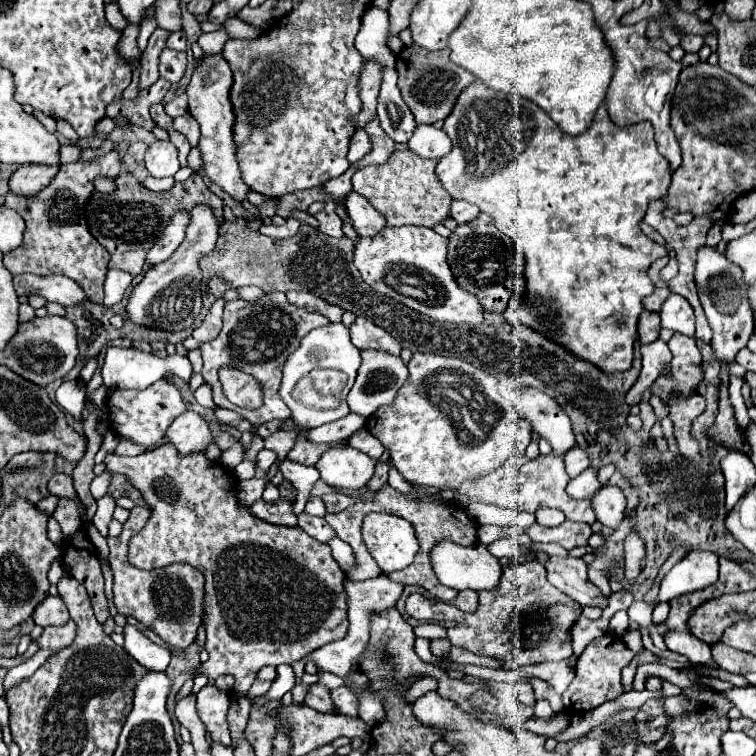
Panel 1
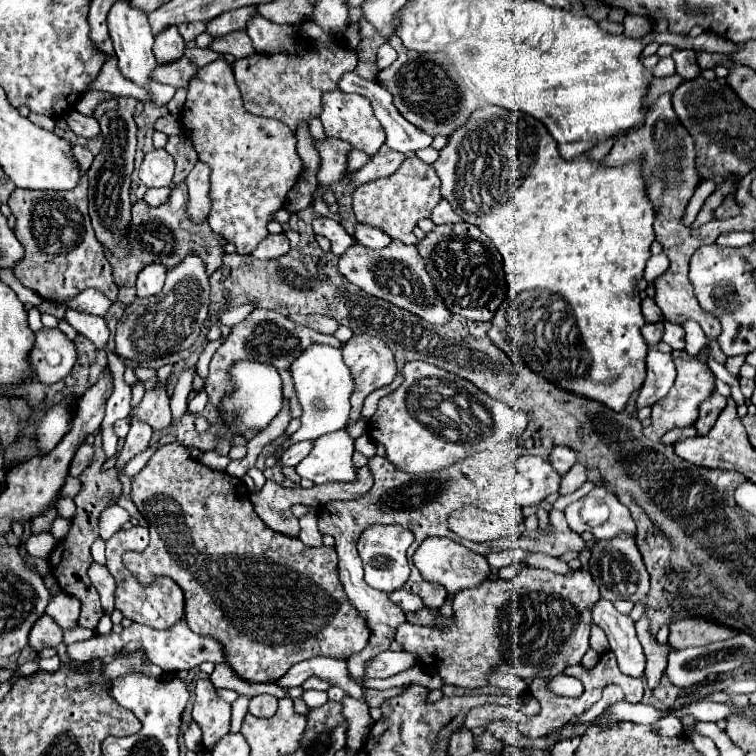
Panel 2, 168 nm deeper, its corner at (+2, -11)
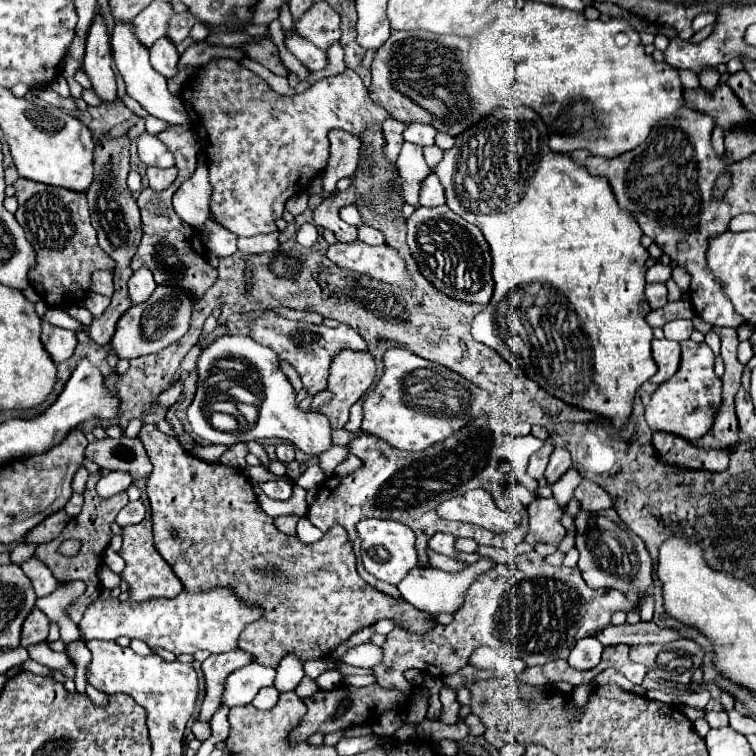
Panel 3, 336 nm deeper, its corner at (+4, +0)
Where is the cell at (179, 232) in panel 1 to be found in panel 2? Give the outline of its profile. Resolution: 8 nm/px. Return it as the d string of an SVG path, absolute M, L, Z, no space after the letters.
M160 263L144 267L138 273L138 279L136 279L138 297L150 297L150 295L160 293L162 285L164 285L164 279L166 279L166 269L160 267Z

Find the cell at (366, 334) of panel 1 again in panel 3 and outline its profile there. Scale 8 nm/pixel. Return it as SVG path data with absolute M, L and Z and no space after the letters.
M344 350L332 360L328 390L334 392L334 398L322 408L322 414L328 416L332 428L344 428L350 406L372 386L374 378L376 362L370 350Z

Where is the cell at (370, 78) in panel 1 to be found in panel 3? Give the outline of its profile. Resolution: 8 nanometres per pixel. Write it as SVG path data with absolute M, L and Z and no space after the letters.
M212 58L208 64L204 64L188 82L188 86L184 88L182 92L182 104L186 108L186 114L190 118L190 126L196 130L198 134L198 140L200 140L200 146L202 146L202 152L204 152L204 160L208 164L208 170L210 170L210 182L212 182L212 204L210 204L210 212L214 214L214 220L228 228L230 232L234 232L236 236L258 236L258 234L268 234L268 232L274 232L276 230L276 218L282 216L284 212L284 202L294 196L294 194L302 194L310 188L310 182L312 178L326 166L328 162L328 132L338 128L338 130L346 130L354 136L362 136L366 130L378 126L378 124L384 124L384 120L388 120L388 112L384 112L384 108L380 108L376 102L372 102L370 98L370 92L368 88L364 86L362 78L358 74L354 74L352 70L346 70L338 76L332 76L332 78L320 78L318 82L314 82L304 94L294 94L294 96L280 96L276 94L260 76L256 76L254 72L242 68L236 60L232 58Z

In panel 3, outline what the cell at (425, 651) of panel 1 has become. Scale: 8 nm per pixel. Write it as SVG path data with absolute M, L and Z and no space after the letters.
M360 644L350 648L342 662L350 666L360 666L360 668L374 668L382 660L382 648L376 644Z

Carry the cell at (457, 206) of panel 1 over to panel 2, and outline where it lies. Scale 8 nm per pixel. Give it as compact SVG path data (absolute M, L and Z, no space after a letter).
M442 199L442 201L432 209L430 219L432 219L436 225L444 225L444 223L460 223L460 221L462 221L462 219L458 219L458 215L452 211L450 203L446 203L446 199Z

